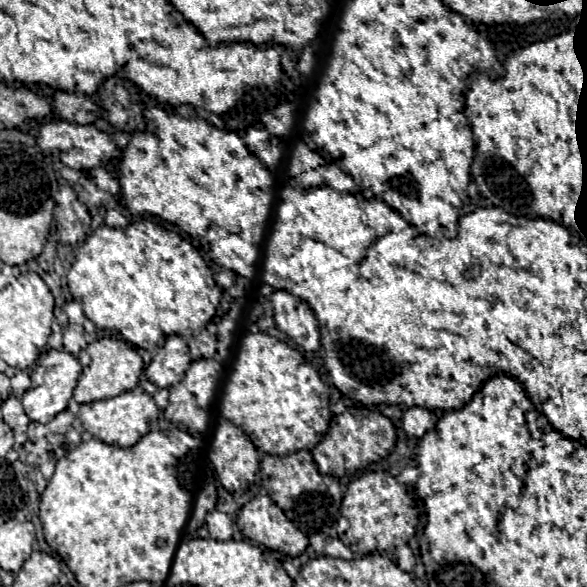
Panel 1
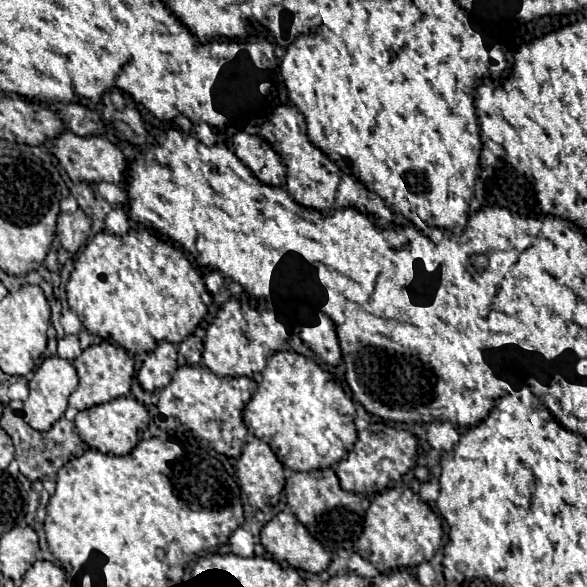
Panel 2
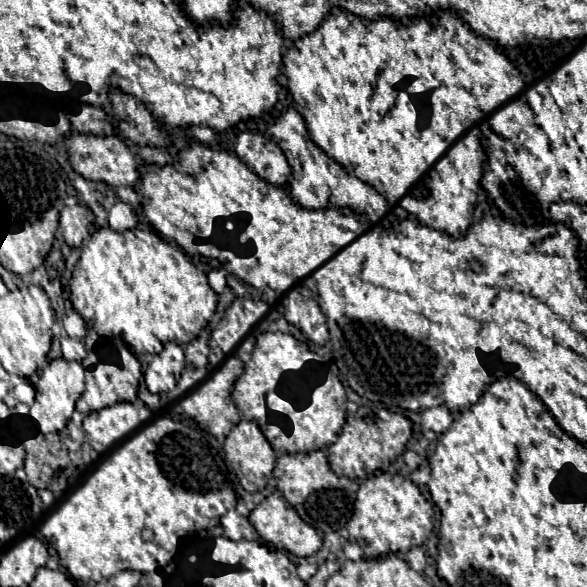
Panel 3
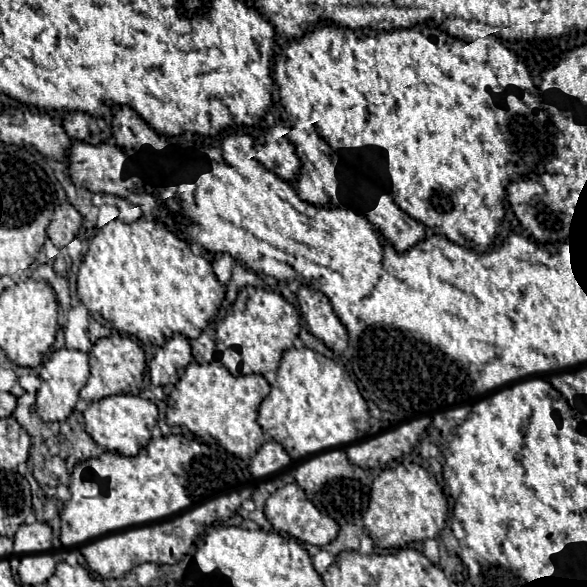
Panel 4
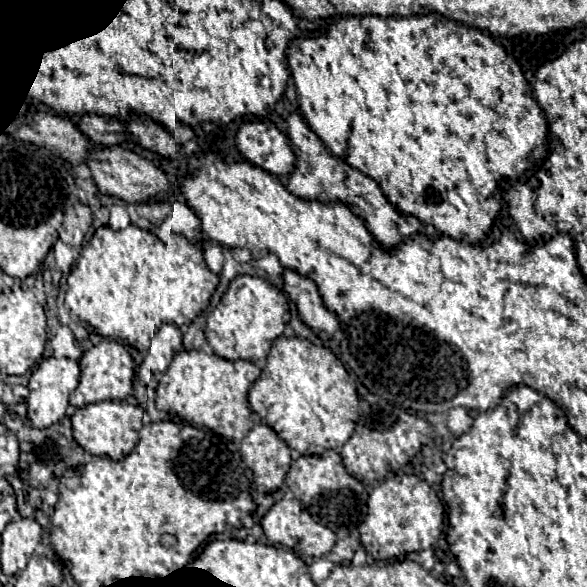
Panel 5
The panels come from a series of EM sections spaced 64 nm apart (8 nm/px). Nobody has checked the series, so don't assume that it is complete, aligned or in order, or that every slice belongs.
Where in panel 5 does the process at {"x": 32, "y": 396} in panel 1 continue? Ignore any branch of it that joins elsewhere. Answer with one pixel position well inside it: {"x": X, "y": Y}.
{"x": 50, "y": 386}

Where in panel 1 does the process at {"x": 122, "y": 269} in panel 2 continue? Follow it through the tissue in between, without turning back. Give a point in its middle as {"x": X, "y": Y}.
{"x": 144, "y": 283}

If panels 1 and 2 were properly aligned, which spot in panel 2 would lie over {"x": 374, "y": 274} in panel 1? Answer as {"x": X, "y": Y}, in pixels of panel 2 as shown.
{"x": 393, "y": 289}

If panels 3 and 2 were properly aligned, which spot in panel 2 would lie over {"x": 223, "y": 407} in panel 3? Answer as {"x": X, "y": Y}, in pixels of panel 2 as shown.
{"x": 238, "y": 429}

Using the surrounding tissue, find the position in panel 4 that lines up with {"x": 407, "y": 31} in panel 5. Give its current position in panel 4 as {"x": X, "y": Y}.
{"x": 397, "y": 48}

